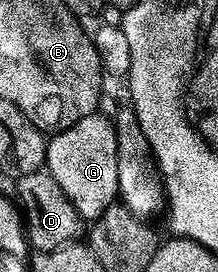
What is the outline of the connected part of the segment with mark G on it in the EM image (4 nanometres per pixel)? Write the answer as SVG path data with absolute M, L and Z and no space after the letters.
M95 112L76 120L72 128L58 131L46 143L45 169L64 188L64 196L72 200L83 220L97 220L119 197L113 121L106 114Z

